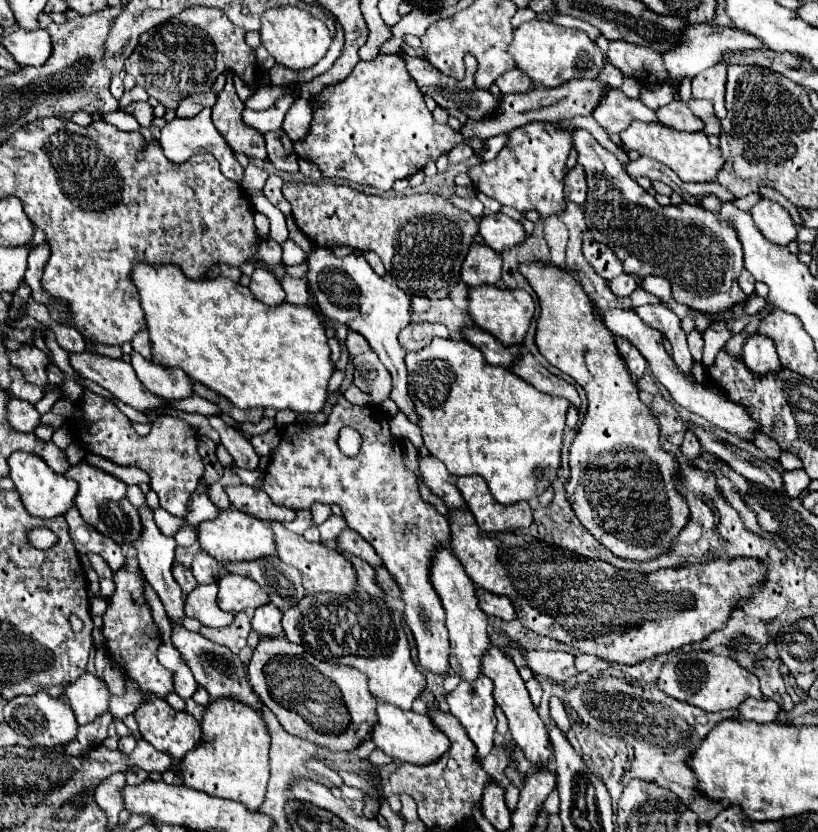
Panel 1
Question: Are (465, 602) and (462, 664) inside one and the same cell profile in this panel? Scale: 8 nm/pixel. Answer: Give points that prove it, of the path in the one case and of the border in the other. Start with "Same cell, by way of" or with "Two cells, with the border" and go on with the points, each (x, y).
Same cell, by way of (463, 633)

